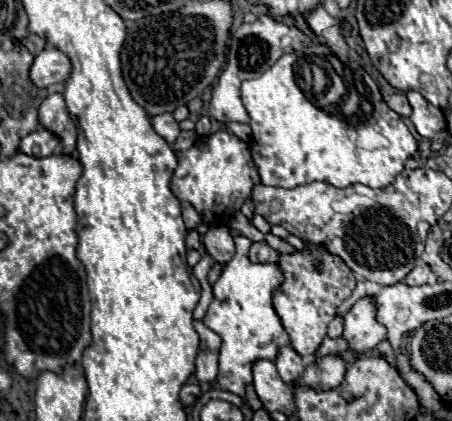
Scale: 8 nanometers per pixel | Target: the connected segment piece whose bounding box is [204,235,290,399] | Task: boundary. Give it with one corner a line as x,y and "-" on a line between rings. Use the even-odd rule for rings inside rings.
236,235
234,237
236,255
224,265
220,279
214,283
214,299
206,311
204,325
220,335
220,371
216,385
222,391
236,393
244,399
246,385
252,383
252,361
270,359
274,361
280,347
290,345
288,333
284,331
274,307
272,307
272,291
280,285
282,273
276,263
254,265
248,259
248,249
252,245
250,239

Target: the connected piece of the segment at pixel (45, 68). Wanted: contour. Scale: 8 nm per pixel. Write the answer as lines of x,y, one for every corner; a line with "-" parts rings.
46,47
32,61
28,77
36,87
42,89
42,87
64,83
68,79
68,73
70,73
68,57
62,51
56,51
54,47

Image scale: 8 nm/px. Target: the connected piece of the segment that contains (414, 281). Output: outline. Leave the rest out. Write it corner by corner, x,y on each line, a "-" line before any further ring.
418,263
408,275
406,275
406,283
408,285
424,285
424,283
428,283
428,279
430,279
430,267
428,265
424,265
424,263

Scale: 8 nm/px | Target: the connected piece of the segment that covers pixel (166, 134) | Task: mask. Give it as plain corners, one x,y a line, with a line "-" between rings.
164,113
164,115
160,115
160,117
152,117
152,127
154,127
154,131
156,131
166,143
170,143
170,145
176,141
176,137
178,137
178,133
180,133
180,127
178,127
178,123
174,121
172,113

